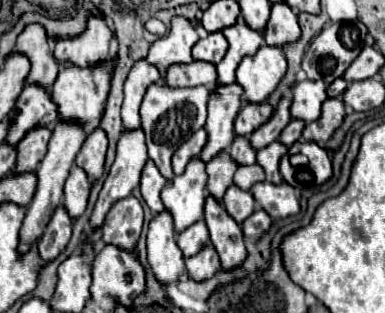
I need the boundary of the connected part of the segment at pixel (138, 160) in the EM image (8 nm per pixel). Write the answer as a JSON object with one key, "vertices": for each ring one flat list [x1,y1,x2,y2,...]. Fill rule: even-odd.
{"vertices":[[143,128,135,130,123,130,121,138,117,142,117,156,115,162,105,178,103,190,99,192,95,210,89,220,89,230,103,226,105,214,109,208,119,200,131,194,135,186,139,186,141,170,147,162,147,148,143,138]]}

